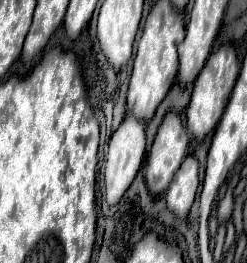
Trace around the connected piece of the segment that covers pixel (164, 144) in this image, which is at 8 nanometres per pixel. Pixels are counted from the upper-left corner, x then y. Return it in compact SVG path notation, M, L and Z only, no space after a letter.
M168 112L146 160L146 186L150 194L160 196L168 190L176 170L186 158L188 142L190 134L182 126L180 116L176 112Z

